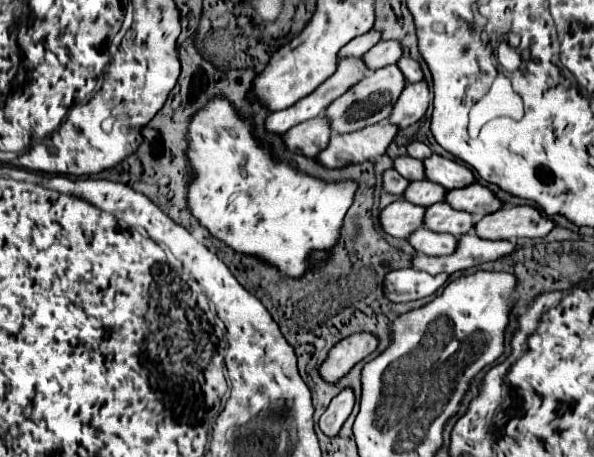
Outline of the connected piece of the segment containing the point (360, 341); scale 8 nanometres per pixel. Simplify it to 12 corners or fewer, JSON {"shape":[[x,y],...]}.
{"shape":[[370,332],[338,342],[322,378],[338,382],[354,364],[372,354],[378,338]]}

